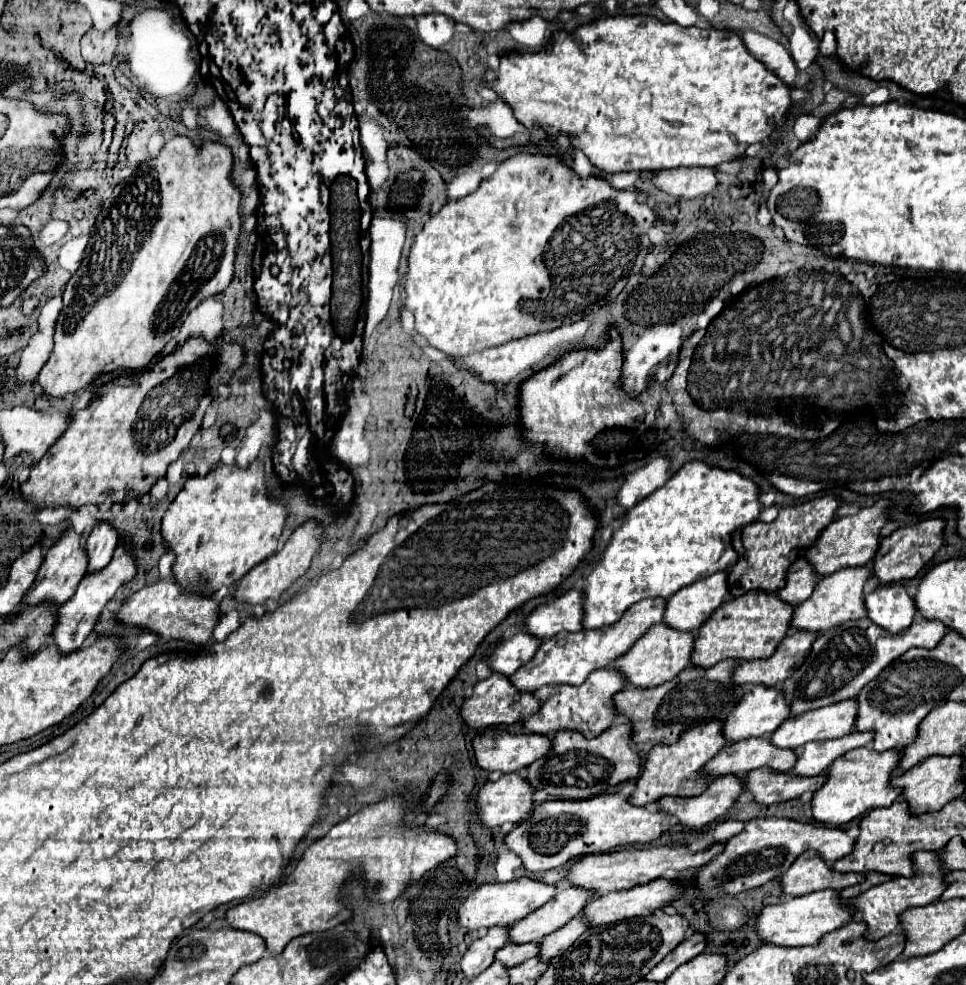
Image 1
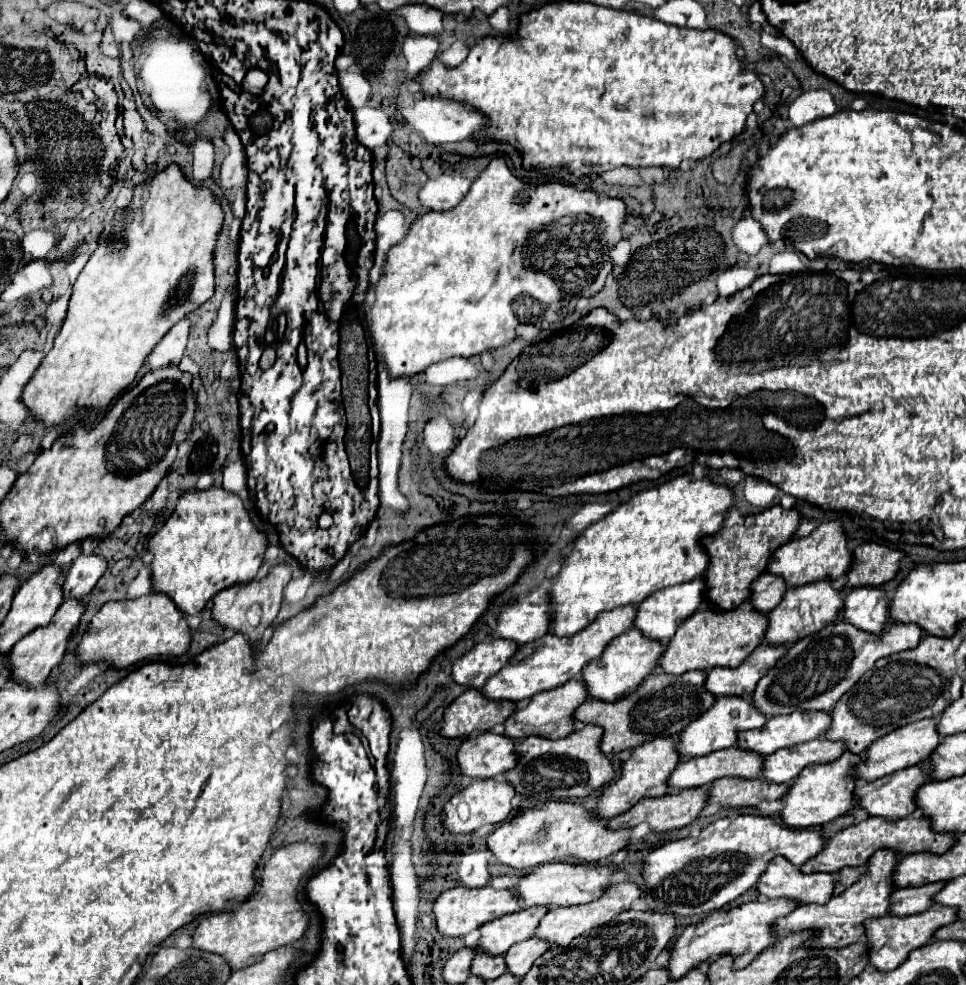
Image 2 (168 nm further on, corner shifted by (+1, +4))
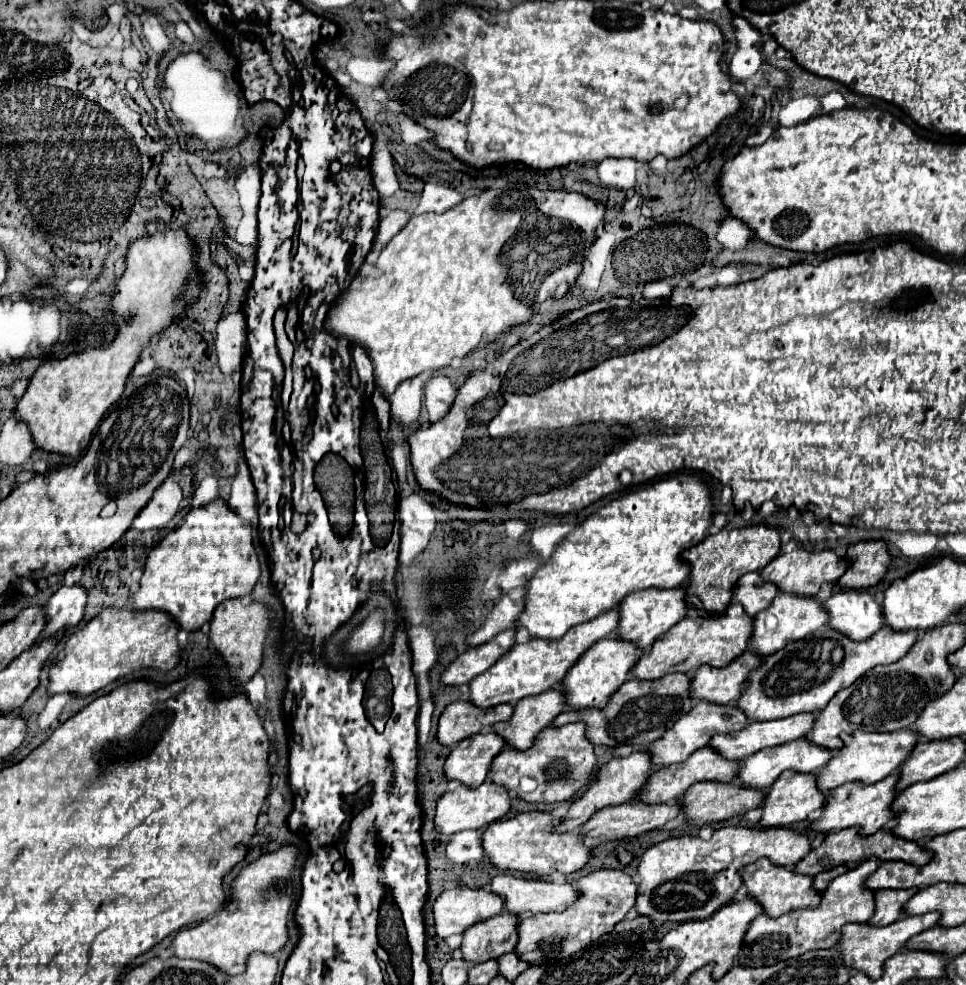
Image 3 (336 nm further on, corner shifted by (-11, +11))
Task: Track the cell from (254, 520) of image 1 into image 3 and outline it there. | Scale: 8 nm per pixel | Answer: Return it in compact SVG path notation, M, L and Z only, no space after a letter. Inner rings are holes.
M214 500L198 510L190 510L184 516L184 524L178 530L166 534L166 538L154 546L146 558L144 574L140 578L138 592L132 594L134 610L160 610L170 614L180 630L194 632L210 622L214 608L228 598L242 598L252 592L260 576L260 562L252 546L250 524L240 524L240 516L226 506L224 500Z

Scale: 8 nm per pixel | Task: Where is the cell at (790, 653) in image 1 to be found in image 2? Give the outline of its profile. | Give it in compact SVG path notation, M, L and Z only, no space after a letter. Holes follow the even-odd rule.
M762 643L756 651L736 669L730 667L714 667L708 671L708 691L718 697L724 695L740 695L750 697L756 689L756 683L788 653L788 645L774 647L770 643Z

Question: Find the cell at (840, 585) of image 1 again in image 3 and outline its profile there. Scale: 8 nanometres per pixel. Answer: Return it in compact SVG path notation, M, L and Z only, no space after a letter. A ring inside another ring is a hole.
M778 594L772 604L758 612L754 616L752 622L752 634L748 640L748 646L758 654L758 656L770 656L774 652L778 652L780 648L784 648L790 642L802 640L808 634L816 632L820 626L826 624L828 616L824 616L824 610L820 608L820 600L818 598L802 598L802 596L788 596L788 594Z

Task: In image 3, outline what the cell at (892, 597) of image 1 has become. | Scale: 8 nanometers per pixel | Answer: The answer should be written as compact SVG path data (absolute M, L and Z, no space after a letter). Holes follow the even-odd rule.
M866 590L836 592L822 606L830 616L828 628L856 642L870 638L884 626L880 604Z

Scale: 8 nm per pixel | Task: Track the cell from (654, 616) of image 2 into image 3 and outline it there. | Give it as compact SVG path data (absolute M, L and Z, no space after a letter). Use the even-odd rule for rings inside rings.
M652 588L652 592L632 592L628 594L620 604L618 604L618 626L614 630L614 634L620 640L632 642L642 650L648 650L654 640L658 636L662 636L664 632L668 632L676 622L680 622L686 612L688 612L688 604L684 600L684 588L674 588L674 590L656 590Z

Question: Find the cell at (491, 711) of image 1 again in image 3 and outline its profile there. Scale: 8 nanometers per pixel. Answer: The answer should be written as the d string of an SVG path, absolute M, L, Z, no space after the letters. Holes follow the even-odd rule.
M458 700L444 708L440 720L438 720L438 732L436 738L444 746L454 746L474 734L480 732L482 726L492 726L496 722L508 720L512 716L512 706L496 706L488 710L472 708L472 704Z

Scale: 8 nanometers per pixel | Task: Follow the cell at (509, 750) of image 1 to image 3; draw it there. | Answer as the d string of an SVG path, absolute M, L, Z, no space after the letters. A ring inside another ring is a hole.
M480 732L456 744L444 764L448 780L458 780L470 788L476 788L486 780L488 764L504 748L504 740L496 732Z

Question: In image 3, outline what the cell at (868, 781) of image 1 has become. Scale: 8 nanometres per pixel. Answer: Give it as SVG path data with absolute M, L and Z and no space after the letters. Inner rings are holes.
M782 772L776 782L768 788L764 802L762 802L762 816L758 824L762 828L780 828L786 824L794 824L806 820L820 812L820 804L824 804L824 792L816 788L814 774L800 774L800 772Z

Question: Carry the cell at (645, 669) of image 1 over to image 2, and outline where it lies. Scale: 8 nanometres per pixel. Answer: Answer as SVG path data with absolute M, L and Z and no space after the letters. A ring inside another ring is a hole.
M632 627L626 633L622 633L620 637L616 637L606 647L602 657L594 659L592 663L588 663L584 667L582 675L584 675L584 683L588 687L590 697L606 699L606 701L616 701L616 699L632 693L648 675L654 673L654 669L658 667L658 659L664 655L664 649L666 649L666 645L662 641L646 637L636 627Z

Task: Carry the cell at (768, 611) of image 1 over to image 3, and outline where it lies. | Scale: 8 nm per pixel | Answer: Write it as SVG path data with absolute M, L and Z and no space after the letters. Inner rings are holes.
M728 604L728 608L716 616L686 616L664 636L660 636L648 652L640 656L640 660L632 666L632 674L640 680L658 680L672 672L694 672L700 664L714 668L730 664L730 660L734 660L748 648L750 622L752 618L744 616L740 604Z

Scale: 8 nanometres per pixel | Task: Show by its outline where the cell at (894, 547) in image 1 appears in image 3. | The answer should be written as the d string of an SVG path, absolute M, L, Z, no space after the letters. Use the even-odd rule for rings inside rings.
M870 540L848 546L844 560L848 562L848 570L836 584L842 590L866 590L882 580L890 564L890 554L882 540Z

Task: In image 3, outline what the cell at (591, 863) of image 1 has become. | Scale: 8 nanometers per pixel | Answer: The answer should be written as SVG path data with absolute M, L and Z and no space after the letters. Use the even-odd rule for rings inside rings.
M512 874L494 876L488 888L490 892L504 896L504 910L516 916L562 910L576 900L576 888L572 888L572 884L514 878Z

